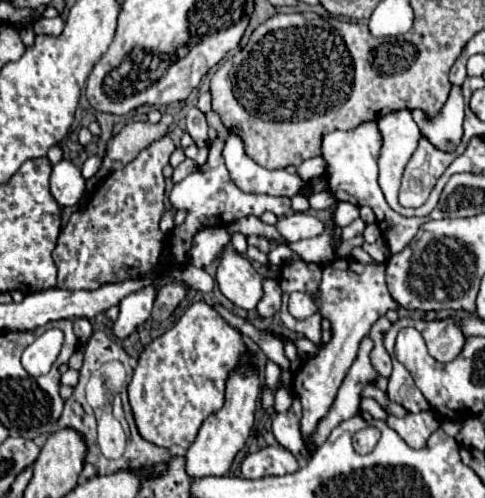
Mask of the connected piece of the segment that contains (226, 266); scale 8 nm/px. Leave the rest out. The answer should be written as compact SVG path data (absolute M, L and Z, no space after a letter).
M223 251L215 279L229 301L251 311L263 299L263 281L275 279L275 273L269 269L265 275L259 275L245 257L233 251Z

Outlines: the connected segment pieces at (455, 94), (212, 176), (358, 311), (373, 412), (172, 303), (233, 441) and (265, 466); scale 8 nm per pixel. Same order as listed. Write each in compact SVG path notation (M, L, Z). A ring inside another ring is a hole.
M451 87L449 99L441 109L441 115L437 115L433 121L425 121L423 113L419 109L413 111L413 119L419 125L421 133L439 149L445 153L453 153L463 137L463 117L465 117L465 103L461 95L461 87Z
M213 111L207 113L207 121L209 121L211 127L215 127L219 131L219 137L209 147L207 163L203 167L199 167L195 173L191 173L189 177L185 177L181 183L175 183L175 187L173 187L173 191L169 195L171 205L175 209L187 209L187 219L171 231L171 239L167 241L167 245L165 245L163 253L161 253L161 259L159 259L161 267L187 265L187 253L191 249L191 241L201 229L207 229L207 227L229 227L231 223L235 223L241 217L247 217L247 215L261 217L265 211L271 211L277 217L283 217L283 215L291 213L291 201L287 197L245 193L231 181L229 171L227 171L227 167L223 163L223 157L221 157L221 147L223 147L225 137L229 135L229 129L225 129L225 125L221 123L219 115L213 113Z
M339 257L331 265L323 267L323 281L319 285L317 299L305 291L291 293L289 311L293 317L303 319L313 313L321 313L323 317L327 317L331 321L331 329L333 329L333 339L327 345L323 345L321 353L317 357L311 357L309 365L305 363L293 379L293 391L303 403L301 435L303 435L305 447L301 453L305 459L311 457L311 451L313 451L311 437L315 435L319 421L329 413L347 371L349 371L351 363L355 361L355 353L359 349L361 339L371 331L373 323L379 317L383 317L389 309L399 307L399 305L395 305L395 301L387 289L385 275L387 275L385 263L383 265L379 265L379 263L363 265L361 261L357 261L353 257Z
M362 398L360 402L360 409L367 411L374 419L386 421L387 412L371 398Z
M167 281L163 285L163 289L159 289L159 297L155 299L155 309L153 309L151 317L155 321L165 321L177 309L177 305L185 299L185 295L187 295L185 285L177 283L177 281Z
M239 367L235 373L231 373L227 381L227 393L225 393L225 405L223 409L211 413L207 421L203 421L197 439L189 447L185 455L185 471L189 477L223 477L229 473L235 455L245 447L245 441L249 437L249 431L253 427L253 413L255 403L261 391L261 379L257 369L251 367Z
M263 447L257 453L251 453L241 463L243 477L259 479L265 475L287 475L299 469L299 461L293 453L283 447Z

